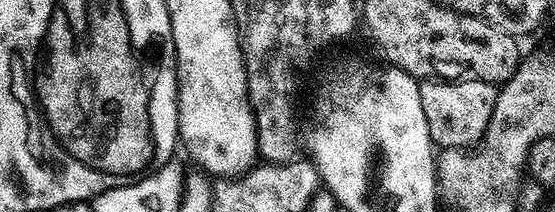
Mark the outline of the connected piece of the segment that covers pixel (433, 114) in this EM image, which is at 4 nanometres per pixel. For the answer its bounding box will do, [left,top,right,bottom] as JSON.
[419,79,498,149]

